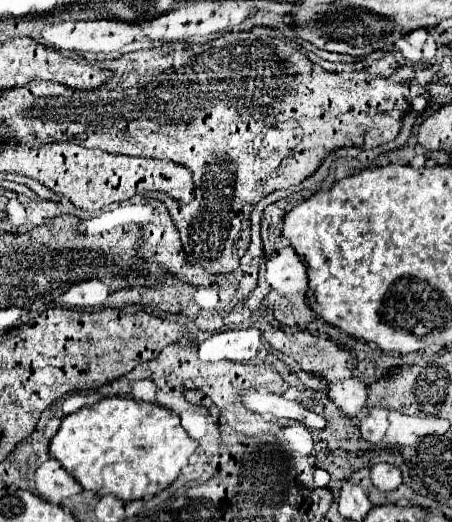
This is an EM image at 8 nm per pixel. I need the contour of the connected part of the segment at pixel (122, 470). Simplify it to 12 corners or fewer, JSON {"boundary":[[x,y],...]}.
{"boundary":[[158,404],[66,416],[48,452],[84,490],[170,486],[196,440]]}

